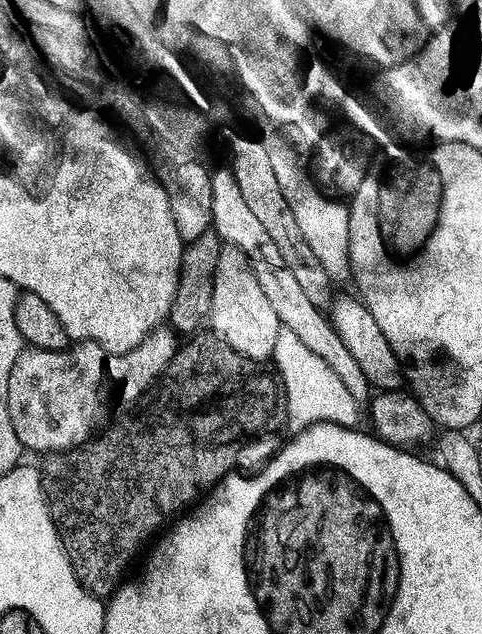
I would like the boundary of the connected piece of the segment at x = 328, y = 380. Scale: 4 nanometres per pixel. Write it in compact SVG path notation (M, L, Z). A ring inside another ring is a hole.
M282 331L275 342L275 350L271 357L272 363L277 363L276 375L279 377L280 387L283 389L283 408L289 411L289 424L293 430L309 428L313 424L344 424L356 425L359 405L355 398L351 398L347 386L339 382L339 374L318 358L295 338L295 334Z

